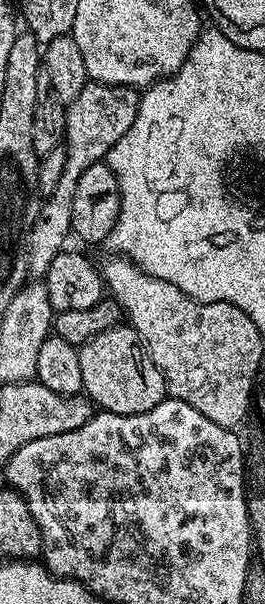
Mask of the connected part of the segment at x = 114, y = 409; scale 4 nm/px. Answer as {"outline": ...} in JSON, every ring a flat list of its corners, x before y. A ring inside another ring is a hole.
{"outline":[[127,324,111,326,79,347,82,364,83,393,101,411,110,414,141,414,150,412,164,401,166,391,162,372,148,355,138,332]]}

